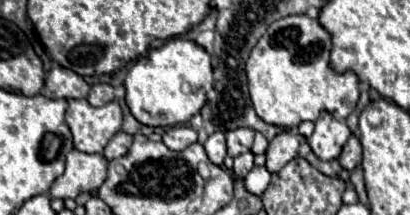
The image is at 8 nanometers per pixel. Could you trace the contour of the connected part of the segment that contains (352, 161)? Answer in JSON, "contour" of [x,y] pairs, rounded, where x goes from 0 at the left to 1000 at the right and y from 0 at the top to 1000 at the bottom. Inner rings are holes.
{"contour":[[[856,628],[856,647],[841,665],[827,749],[846,795],[861,795],[871,767],[880,767],[880,656],[871,628]]]}

